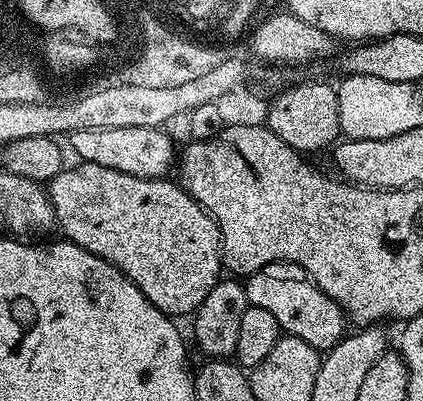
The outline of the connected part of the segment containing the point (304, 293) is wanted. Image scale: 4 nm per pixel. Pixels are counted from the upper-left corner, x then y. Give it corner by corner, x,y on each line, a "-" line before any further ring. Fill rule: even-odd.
278,263
268,266
260,273
248,274
243,284
249,304
263,307
263,311
271,311
271,315
279,319
282,334
303,339
303,343
311,343
311,347
319,351
330,350
346,336
345,312
314,281
310,281
297,265

